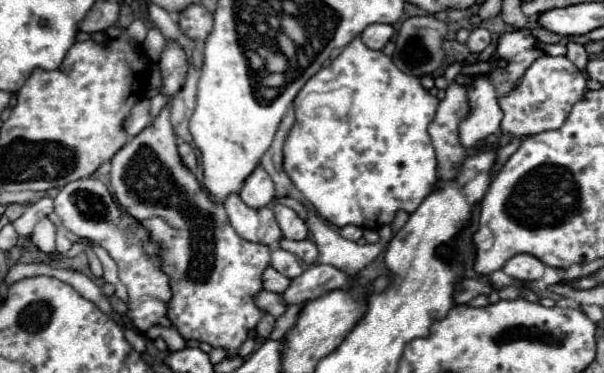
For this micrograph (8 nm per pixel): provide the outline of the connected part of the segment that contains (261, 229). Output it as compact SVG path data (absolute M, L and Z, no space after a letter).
M239 195L227 197L223 207L229 215L231 227L237 231L239 237L253 243L263 243L267 247L277 247L279 241L283 239L283 233L277 225L277 219L271 207L251 209L241 201Z

